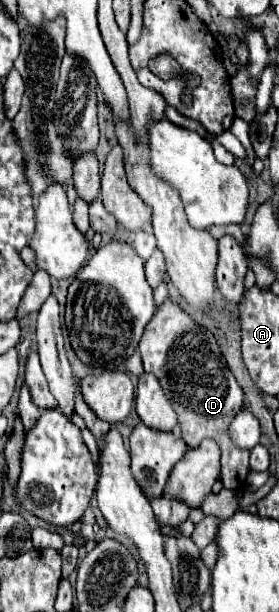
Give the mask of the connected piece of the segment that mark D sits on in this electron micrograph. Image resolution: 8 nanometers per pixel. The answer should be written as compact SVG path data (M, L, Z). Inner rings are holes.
M167 300L143 332L139 352L143 358L143 368L159 380L165 396L175 408L185 444L195 448L205 438L215 440L221 448L223 486L241 490L249 472L249 452L231 446L227 430L243 404L243 392L223 360L217 340L207 330L197 326L177 304Z

